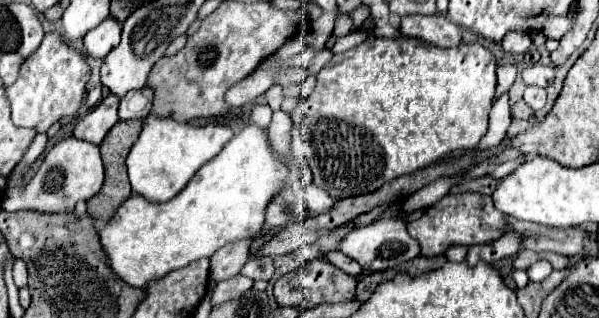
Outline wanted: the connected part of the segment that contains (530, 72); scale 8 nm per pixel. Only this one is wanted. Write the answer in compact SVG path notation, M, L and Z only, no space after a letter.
M535 64L535 66L527 66L521 72L521 78L527 86L539 86L539 88L547 88L549 84L553 84L555 80L555 68L553 66L543 66L543 64Z

